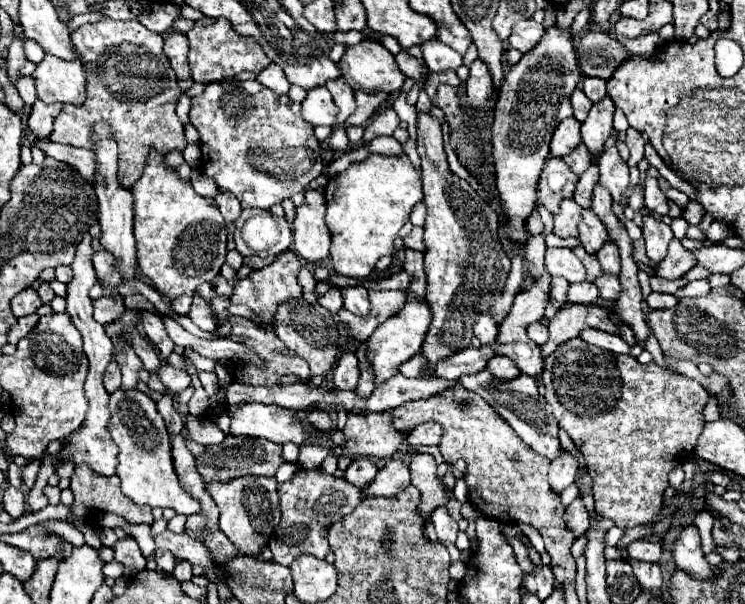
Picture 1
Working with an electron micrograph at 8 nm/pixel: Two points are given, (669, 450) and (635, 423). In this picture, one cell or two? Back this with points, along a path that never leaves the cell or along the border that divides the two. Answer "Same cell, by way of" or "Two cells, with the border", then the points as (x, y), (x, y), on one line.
Same cell, by way of (623, 436)

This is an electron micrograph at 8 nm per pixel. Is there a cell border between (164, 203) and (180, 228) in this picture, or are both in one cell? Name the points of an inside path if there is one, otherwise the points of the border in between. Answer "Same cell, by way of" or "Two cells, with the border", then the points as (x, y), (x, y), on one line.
Same cell, by way of (171, 218)

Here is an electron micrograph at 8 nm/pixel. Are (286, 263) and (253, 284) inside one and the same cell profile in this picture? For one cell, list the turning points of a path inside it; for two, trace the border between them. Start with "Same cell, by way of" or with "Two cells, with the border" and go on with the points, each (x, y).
Same cell, by way of (268, 276)

